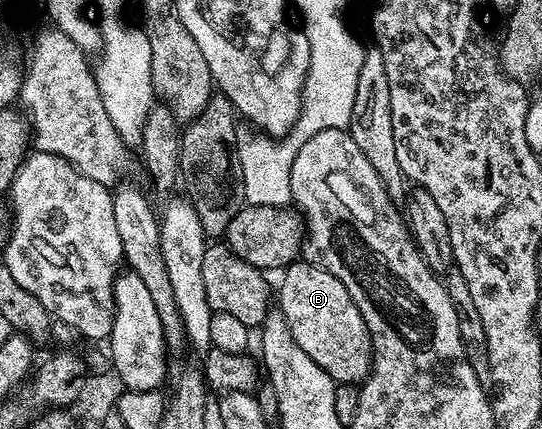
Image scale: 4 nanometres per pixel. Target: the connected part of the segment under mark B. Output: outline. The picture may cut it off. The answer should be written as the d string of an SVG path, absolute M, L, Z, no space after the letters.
M296 261L288 267L282 268L283 280L279 283L279 291L277 287L278 310L282 311L297 345L301 345L301 349L305 349L305 353L309 353L309 357L313 357L313 361L317 361L317 365L321 365L321 369L325 369L325 373L329 373L329 377L334 379L336 384L362 384L371 373L371 356L373 354L371 334L367 332L365 321L361 317L353 297L349 297L345 285L341 285L341 281L337 281L337 277L333 277L333 273L329 273L314 262L303 262Z

